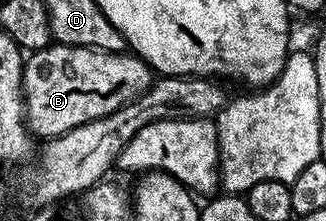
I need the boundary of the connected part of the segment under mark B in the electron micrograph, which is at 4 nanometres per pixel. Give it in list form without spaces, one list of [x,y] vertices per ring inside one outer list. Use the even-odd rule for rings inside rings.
[[[46,45],[43,49],[34,50],[23,63],[23,111],[28,130],[39,139],[73,131],[73,127],[81,127],[81,123],[89,123],[117,111],[125,103],[145,92],[151,86],[152,80],[151,66],[127,51],[110,53],[80,45]]]

